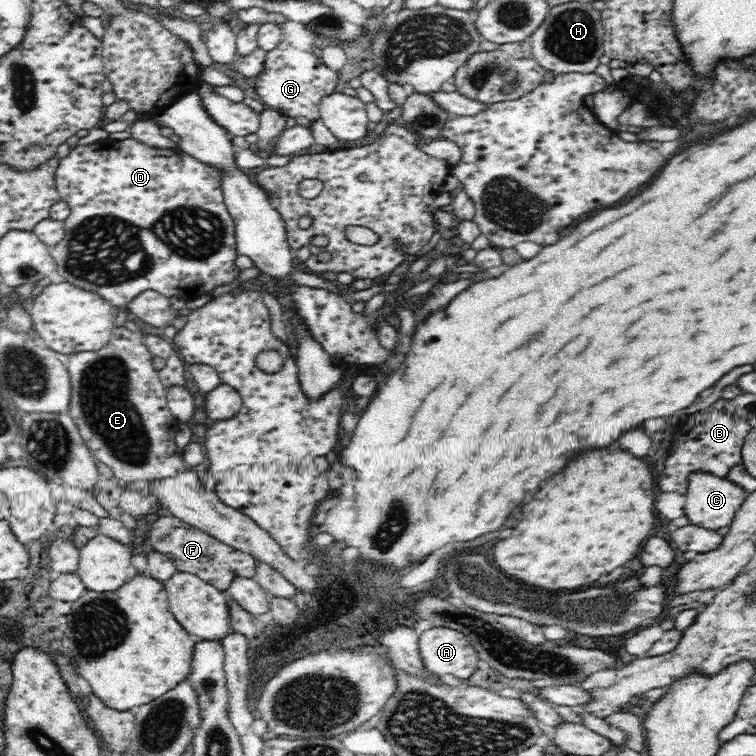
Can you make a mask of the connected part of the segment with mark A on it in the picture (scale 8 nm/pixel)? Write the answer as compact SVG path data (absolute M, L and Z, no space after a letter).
M433 626L419 636L420 655L426 670L451 681L469 679L476 672L479 654L464 633L446 626Z

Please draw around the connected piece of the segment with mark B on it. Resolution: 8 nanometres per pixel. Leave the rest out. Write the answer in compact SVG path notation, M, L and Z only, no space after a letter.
M702 410L694 412L686 418L684 428L678 430L674 442L672 442L672 451L664 460L664 467L658 484L660 490L664 492L676 491L685 494L688 484L688 475L692 471L706 471L718 476L727 476L732 466L737 465L741 460L742 447L748 432L752 430L750 421L738 415L732 415L721 410Z

